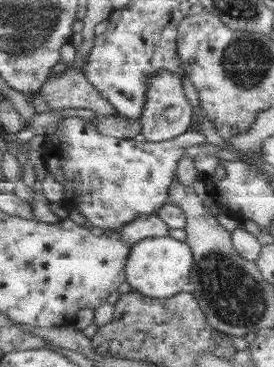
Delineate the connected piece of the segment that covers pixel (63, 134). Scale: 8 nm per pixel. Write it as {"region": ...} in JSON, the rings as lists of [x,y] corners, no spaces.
{"region":[[[75,116],[61,119],[53,134],[43,137],[41,150],[47,168],[63,186],[71,208],[79,210],[95,231],[118,235],[137,218],[159,214],[169,203],[169,188],[175,181],[177,162],[185,155],[185,147],[207,140],[200,130],[161,142],[115,138],[98,131],[91,120]]]}

